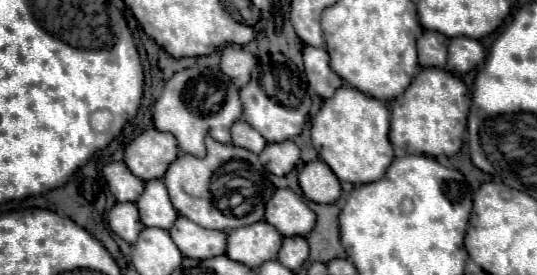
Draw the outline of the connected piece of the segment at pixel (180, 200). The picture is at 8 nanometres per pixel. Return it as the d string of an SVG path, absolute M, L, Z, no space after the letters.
M206 139L206 157L194 157L194 155L188 155L188 153L180 153L178 159L174 163L170 163L170 169L166 171L164 175L164 183L168 187L168 193L170 193L170 201L172 205L178 209L180 215L188 217L190 221L206 227L206 229L220 229L220 231L230 231L230 229L236 229L236 227L244 227L244 225L252 225L256 223L260 217L258 213L250 213L250 215L244 215L244 217L234 217L234 215L226 215L222 213L216 205L214 205L214 199L212 199L212 191L210 191L210 177L214 173L214 169L218 169L224 161L228 159L238 159L230 155L230 151L236 155L240 153L240 159L244 159L244 151L240 151L238 147L232 147L232 145L224 145L224 143L218 143L214 139Z

